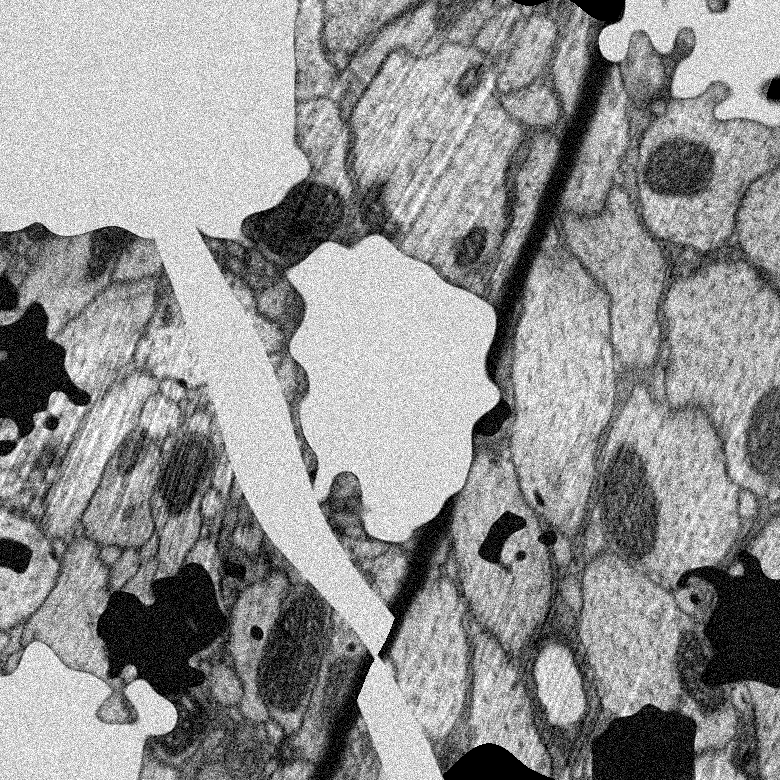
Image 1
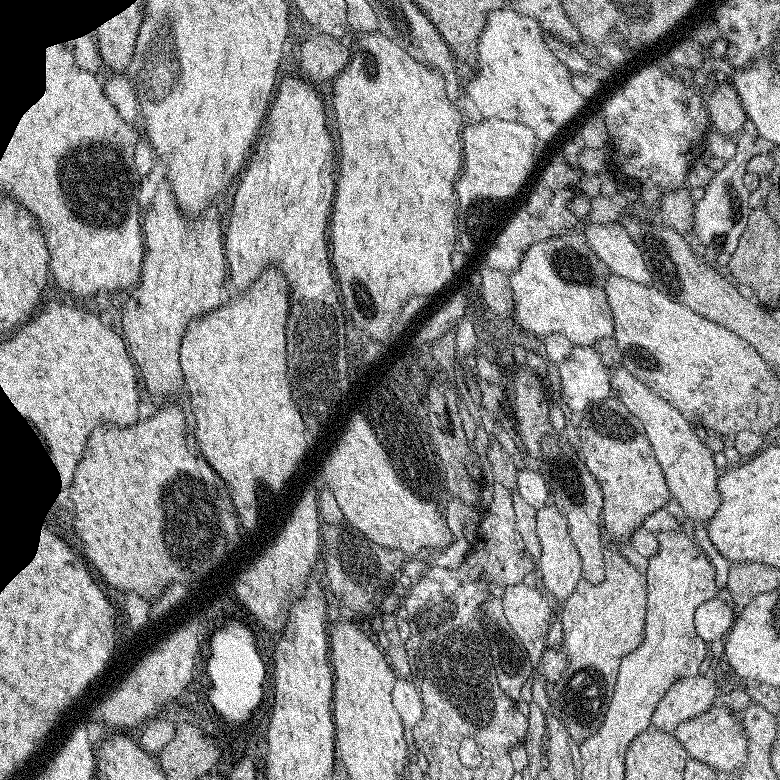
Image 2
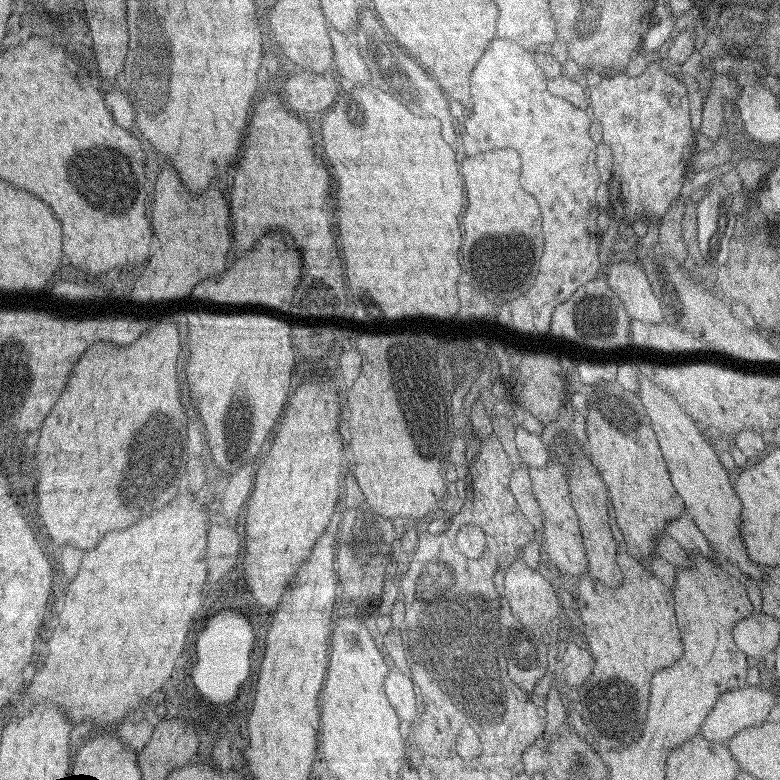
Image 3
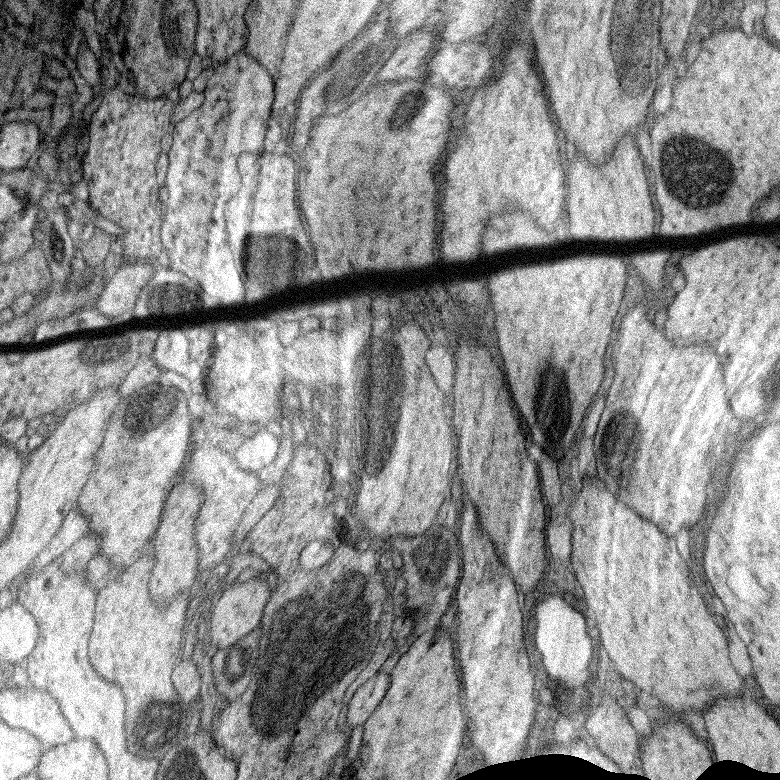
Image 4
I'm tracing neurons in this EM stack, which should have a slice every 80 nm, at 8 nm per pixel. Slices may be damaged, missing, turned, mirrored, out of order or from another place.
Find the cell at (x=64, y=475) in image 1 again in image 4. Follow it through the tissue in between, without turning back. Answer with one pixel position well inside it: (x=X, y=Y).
(x=47, y=489)

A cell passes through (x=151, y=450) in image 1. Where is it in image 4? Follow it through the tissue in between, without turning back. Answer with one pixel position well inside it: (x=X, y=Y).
(x=144, y=440)

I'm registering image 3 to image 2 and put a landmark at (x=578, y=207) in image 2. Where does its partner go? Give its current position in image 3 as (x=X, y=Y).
(x=594, y=252)

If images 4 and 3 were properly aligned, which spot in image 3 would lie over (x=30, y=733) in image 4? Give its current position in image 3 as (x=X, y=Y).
(x=746, y=724)

